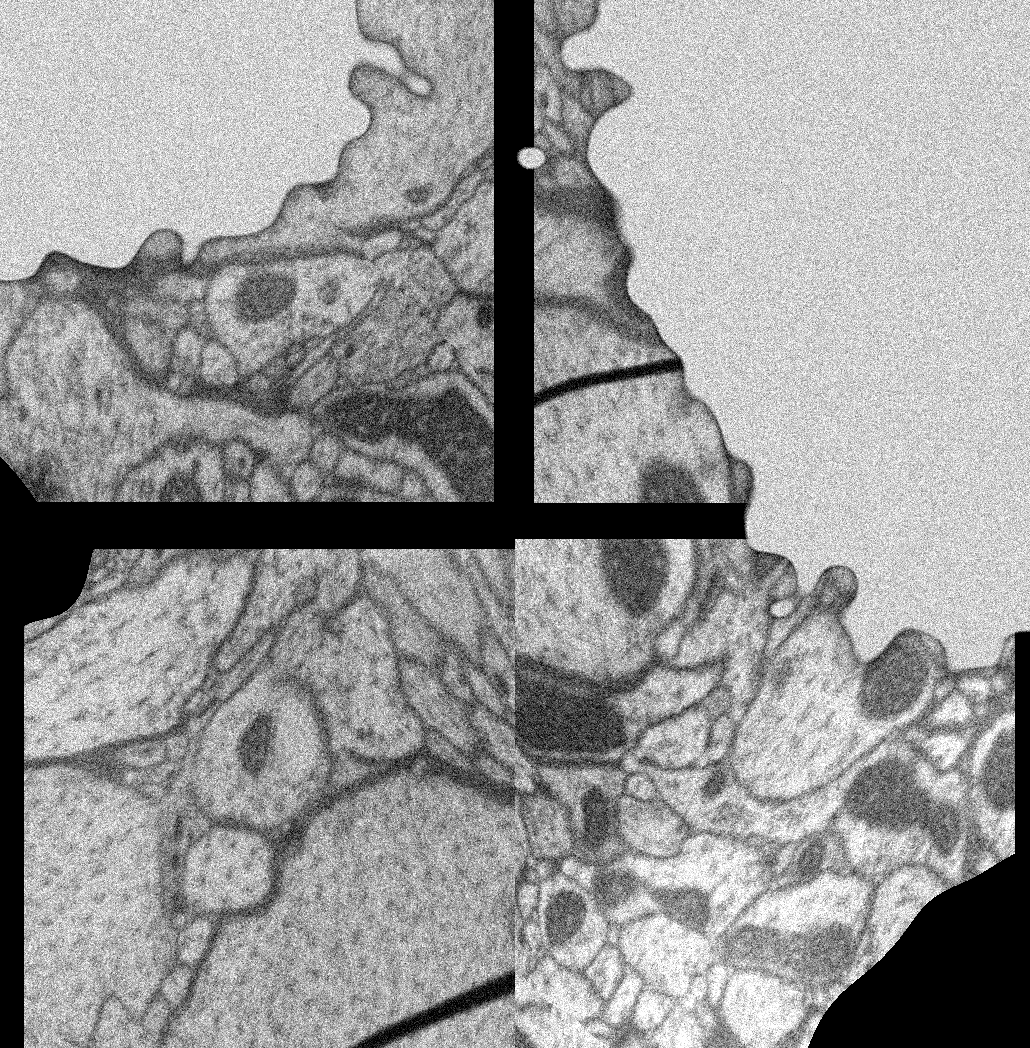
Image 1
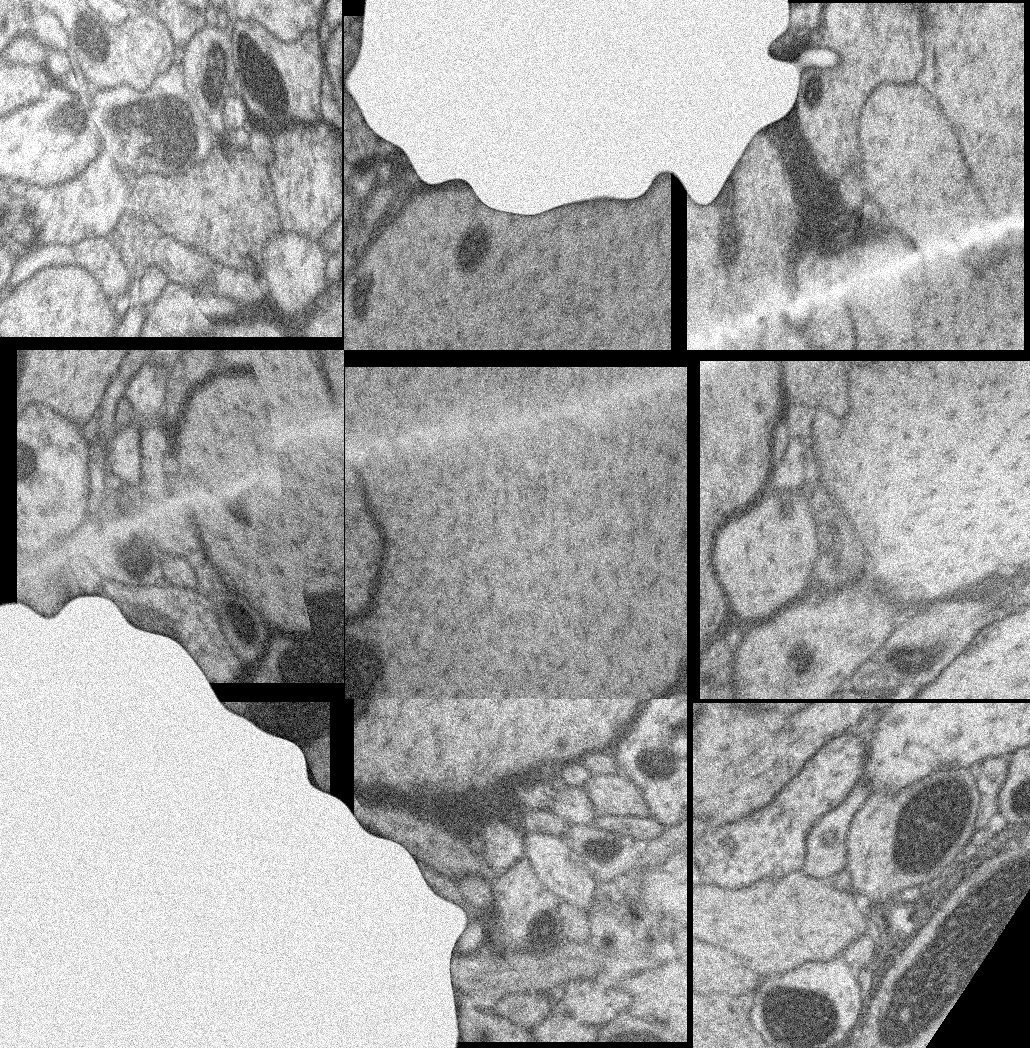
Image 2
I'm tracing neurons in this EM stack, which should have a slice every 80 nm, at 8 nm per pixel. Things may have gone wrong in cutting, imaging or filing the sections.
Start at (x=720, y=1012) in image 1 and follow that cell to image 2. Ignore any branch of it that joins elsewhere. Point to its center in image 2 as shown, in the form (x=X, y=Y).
(x=3, y=90)

